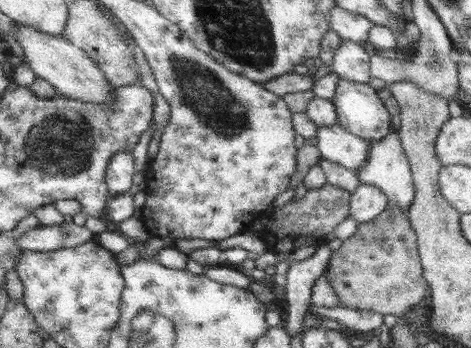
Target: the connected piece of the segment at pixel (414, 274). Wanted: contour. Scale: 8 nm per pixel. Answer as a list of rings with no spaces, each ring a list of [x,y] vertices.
[[[389,203],[374,221],[359,224],[356,235],[343,241],[330,258],[325,277],[338,297],[338,306],[346,309],[370,310],[380,315],[402,316],[412,305],[422,301],[426,293],[426,283],[420,275],[418,254],[418,240],[411,229],[407,211],[404,212],[396,204]]]

